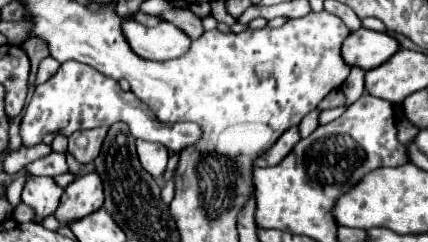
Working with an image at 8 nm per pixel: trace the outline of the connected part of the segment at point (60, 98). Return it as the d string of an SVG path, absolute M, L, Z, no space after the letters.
M73 60L60 65L52 79L34 89L34 95L20 123L20 137L26 147L34 147L38 143L46 143L54 135L72 135L74 131L94 129L102 125L110 127L118 121L128 123L130 133L136 139L162 143L166 149L174 153L182 151L184 147L200 139L200 127L196 123L164 125L156 121L148 105L144 105L132 91L122 91L114 79L108 79L96 69Z

